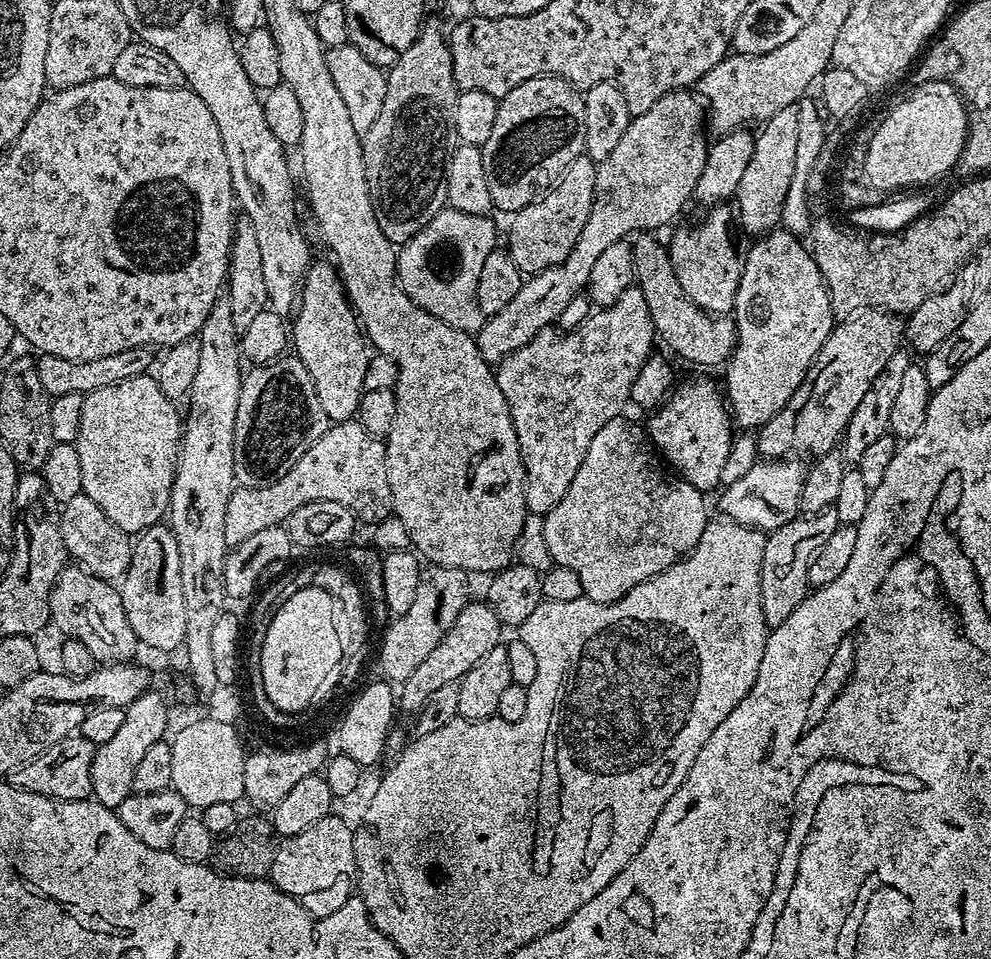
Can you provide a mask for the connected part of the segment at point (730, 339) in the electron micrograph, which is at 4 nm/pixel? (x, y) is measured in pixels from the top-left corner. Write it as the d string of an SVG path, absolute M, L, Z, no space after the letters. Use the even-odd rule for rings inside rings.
M640 234L632 244L636 259L636 280L646 298L652 325L656 327L657 337L676 356L689 360L692 364L705 364L712 368L715 364L727 365L731 361L738 343L736 321L724 314L713 314L702 310L678 286L674 266L668 257L668 249L655 240L655 235Z

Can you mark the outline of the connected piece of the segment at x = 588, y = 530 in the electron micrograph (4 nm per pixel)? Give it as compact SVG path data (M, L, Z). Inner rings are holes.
M624 418L606 422L606 426L602 426L602 430L598 430L598 434L594 434L594 439L590 441L590 450L586 450L586 458L582 458L582 466L578 466L578 472L574 474L562 502L558 502L558 506L554 506L554 510L550 510L542 520L542 524L544 524L542 535L546 540L546 550L552 555L553 565L574 570L574 574L578 574L579 580L582 581L585 597L599 604L613 604L615 600L620 600L627 592L634 590L634 586L646 582L651 576L658 575L662 570L669 568L671 564L675 564L677 560L687 556L702 538L702 530L708 525L710 519L710 513L704 509L705 493L699 492L685 480L679 478L671 480L670 477L664 476L663 470L660 469L661 461L651 451L649 451L650 453L644 452L639 440L639 434L624 421Z

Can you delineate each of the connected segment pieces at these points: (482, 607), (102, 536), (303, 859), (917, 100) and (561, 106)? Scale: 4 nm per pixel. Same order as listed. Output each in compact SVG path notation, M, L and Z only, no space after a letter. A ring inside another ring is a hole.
M487 602L465 604L458 614L458 618L454 618L454 626L450 626L450 630L446 630L442 642L438 642L438 646L434 646L433 652L416 667L414 674L410 674L410 678L399 685L399 711L401 708L404 712L415 714L426 702L426 698L430 698L430 694L434 694L434 690L439 690L447 684L455 685L464 677L466 670L470 670L470 666L474 666L474 662L480 661L490 650L494 650L496 644L501 643L500 631L502 631L502 625L498 614L494 614L494 610Z
M81 494L70 498L70 502L63 504L59 511L60 540L64 544L64 549L68 551L69 557L99 580L123 581L130 566L133 537L118 526L114 526L114 522L106 518L98 502L94 502L89 496Z
M330 814L326 818L318 818L318 822L302 830L302 834L294 834L281 839L276 846L270 873L271 882L275 888L282 890L288 896L293 896L311 916L317 918L334 914L338 906L342 906L353 896L354 885L357 883L354 828L353 825L348 825L342 817L336 815Z
M945 83L916 91L920 92L894 105L888 117L877 123L878 134L870 142L864 170L867 183L876 188L912 190L915 184L928 184L938 179L951 164L953 167L964 151L970 116L961 93Z
M535 76L524 80L510 94L499 97L498 115L494 117L494 131L480 148L482 170L490 189L492 207L498 213L511 214L522 210L536 197L544 195L584 150L586 138L586 110L583 95L558 76Z

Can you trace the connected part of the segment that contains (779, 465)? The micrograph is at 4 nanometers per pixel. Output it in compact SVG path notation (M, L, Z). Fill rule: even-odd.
M788 453L775 458L762 458L738 482L727 485L720 493L719 512L725 519L765 533L780 529L799 515L802 486L808 476L809 465L799 455Z

